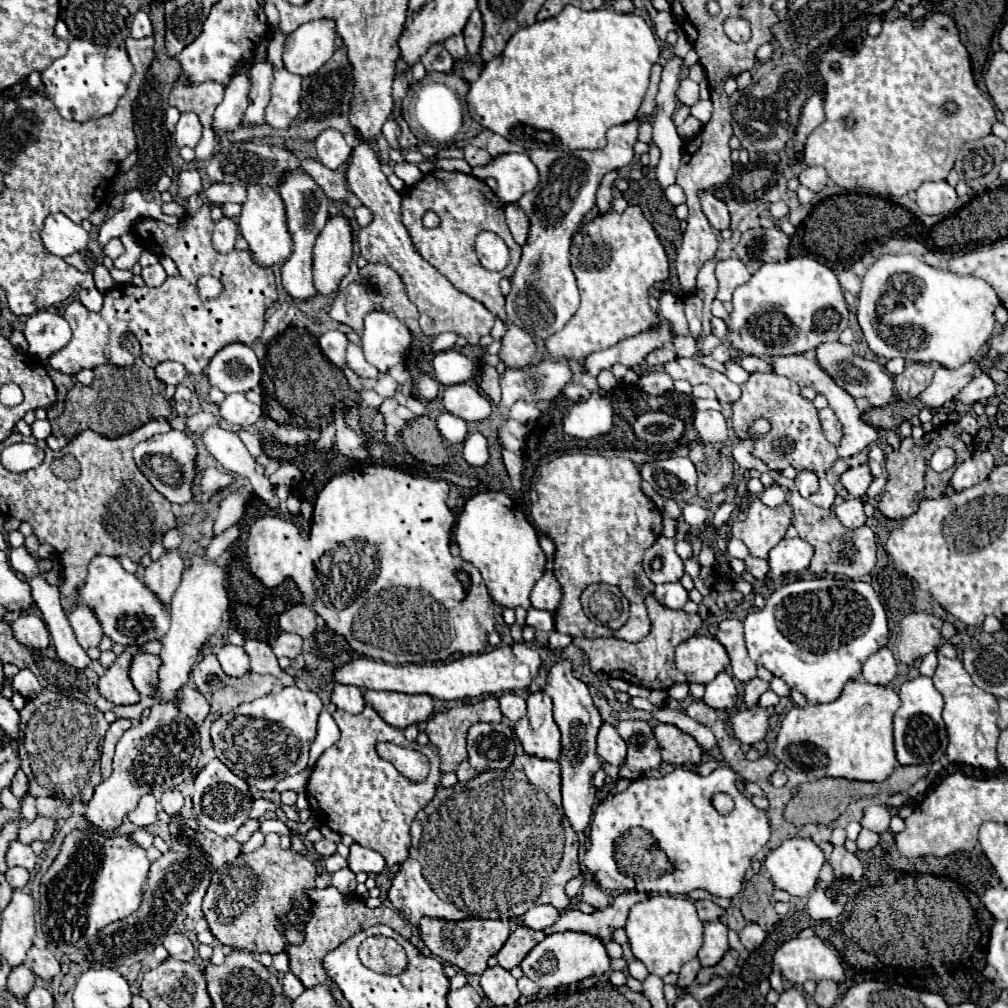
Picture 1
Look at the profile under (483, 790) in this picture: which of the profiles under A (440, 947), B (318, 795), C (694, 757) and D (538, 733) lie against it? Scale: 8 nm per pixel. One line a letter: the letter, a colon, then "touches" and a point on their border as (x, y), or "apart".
A: touches (457, 920)
B: touches (412, 822)
C: apart
D: touches (540, 757)

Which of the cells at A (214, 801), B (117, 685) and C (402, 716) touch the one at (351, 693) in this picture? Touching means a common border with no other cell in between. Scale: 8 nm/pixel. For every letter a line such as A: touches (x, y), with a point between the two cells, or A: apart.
A: apart
B: apart
C: touches (363, 697)

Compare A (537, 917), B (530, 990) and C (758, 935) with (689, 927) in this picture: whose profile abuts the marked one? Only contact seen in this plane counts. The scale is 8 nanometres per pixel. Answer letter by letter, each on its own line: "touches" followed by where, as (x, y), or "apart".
A: apart
B: apart
C: apart

